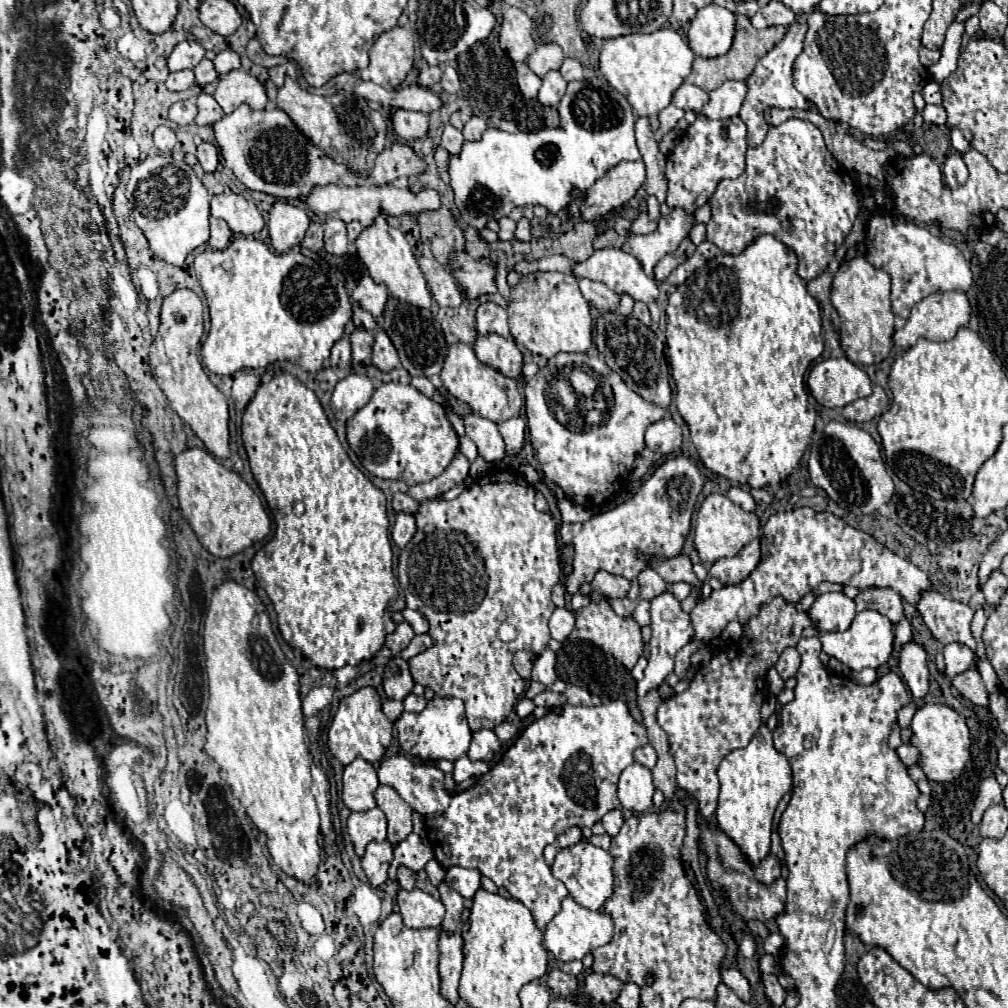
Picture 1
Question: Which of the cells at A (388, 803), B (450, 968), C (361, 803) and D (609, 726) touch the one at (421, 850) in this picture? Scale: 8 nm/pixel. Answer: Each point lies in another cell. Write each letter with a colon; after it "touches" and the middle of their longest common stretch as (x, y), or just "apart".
A: touches (404, 839)
B: apart
C: apart
D: touches (432, 851)

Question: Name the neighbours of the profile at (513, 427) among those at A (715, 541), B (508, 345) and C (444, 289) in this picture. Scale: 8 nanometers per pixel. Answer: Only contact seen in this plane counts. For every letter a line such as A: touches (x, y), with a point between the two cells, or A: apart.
A: apart
B: apart
C: apart

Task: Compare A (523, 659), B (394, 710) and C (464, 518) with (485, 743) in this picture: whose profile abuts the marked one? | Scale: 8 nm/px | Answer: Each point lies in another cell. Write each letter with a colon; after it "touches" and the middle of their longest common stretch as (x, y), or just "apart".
A: apart
B: apart
C: touches (482, 728)

